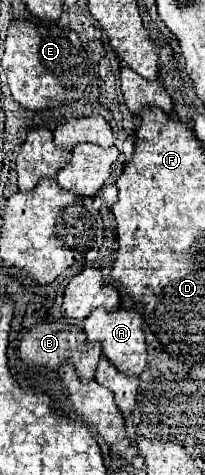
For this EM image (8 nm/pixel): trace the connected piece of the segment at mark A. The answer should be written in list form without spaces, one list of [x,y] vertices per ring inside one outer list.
[[[98,307],[86,317],[84,331],[88,335],[88,341],[102,345],[102,353],[122,373],[128,373],[128,375],[140,375],[142,373],[148,353],[146,353],[146,337],[142,331],[142,317],[138,311],[126,309],[126,307],[118,307],[116,311],[106,311],[104,307]]]

